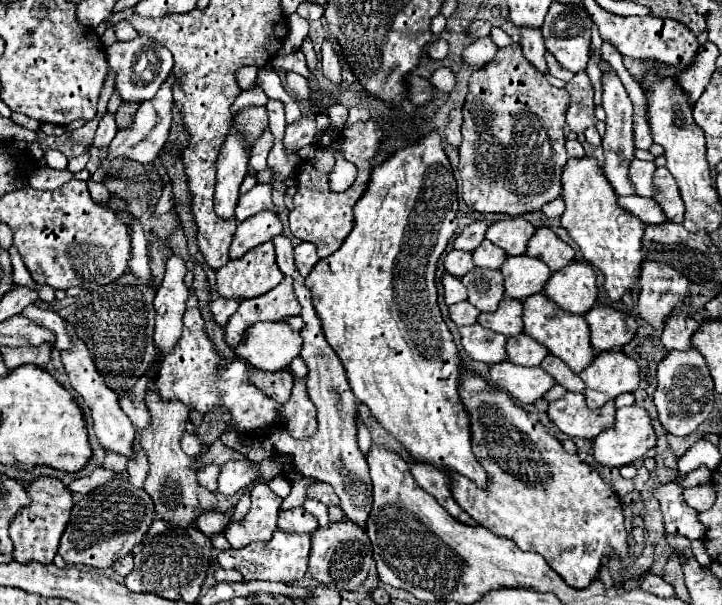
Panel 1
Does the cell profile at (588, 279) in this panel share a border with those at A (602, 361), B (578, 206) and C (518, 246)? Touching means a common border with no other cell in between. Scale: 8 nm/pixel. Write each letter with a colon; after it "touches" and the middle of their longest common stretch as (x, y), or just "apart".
A: apart
B: touches (589, 264)
C: apart

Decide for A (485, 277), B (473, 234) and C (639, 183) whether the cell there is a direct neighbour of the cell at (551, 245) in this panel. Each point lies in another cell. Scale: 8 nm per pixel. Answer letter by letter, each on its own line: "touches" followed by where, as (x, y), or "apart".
A: apart
B: apart
C: apart

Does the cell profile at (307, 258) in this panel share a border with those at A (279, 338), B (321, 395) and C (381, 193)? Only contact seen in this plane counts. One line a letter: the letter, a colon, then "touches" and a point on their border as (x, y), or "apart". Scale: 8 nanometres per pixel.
A: apart
B: touches (296, 266)
C: touches (312, 268)

